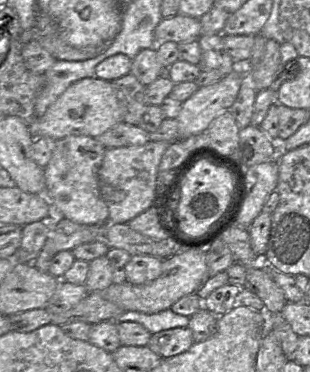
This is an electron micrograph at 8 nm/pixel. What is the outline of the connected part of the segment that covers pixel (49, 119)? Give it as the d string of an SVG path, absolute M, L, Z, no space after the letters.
M97 77L84 78L71 84L46 110L29 125L33 139L47 136L54 140L69 135L98 137L122 122L122 105L110 81Z

